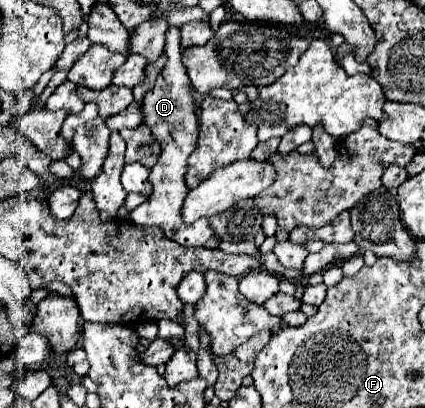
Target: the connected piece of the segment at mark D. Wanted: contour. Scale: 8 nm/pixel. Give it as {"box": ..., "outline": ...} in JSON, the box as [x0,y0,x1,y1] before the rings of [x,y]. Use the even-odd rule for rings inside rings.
{"box":[130,26,220,248],"outline":[[[170,26],[166,30],[166,64],[160,70],[154,88],[144,94],[142,100],[142,116],[144,124],[152,130],[154,140],[160,142],[162,154],[156,162],[156,166],[150,170],[150,184],[152,184],[152,194],[144,204],[140,204],[132,214],[130,222],[136,226],[160,226],[164,234],[182,244],[182,246],[206,246],[206,248],[216,248],[220,238],[210,230],[207,218],[200,218],[191,225],[183,225],[180,218],[180,208],[182,208],[182,198],[186,198],[186,160],[190,152],[194,150],[194,142],[198,140],[198,118],[196,118],[196,108],[194,108],[194,98],[190,90],[190,80],[186,74],[186,68],[182,64],[182,48],[180,48],[180,32],[176,26]]]}

